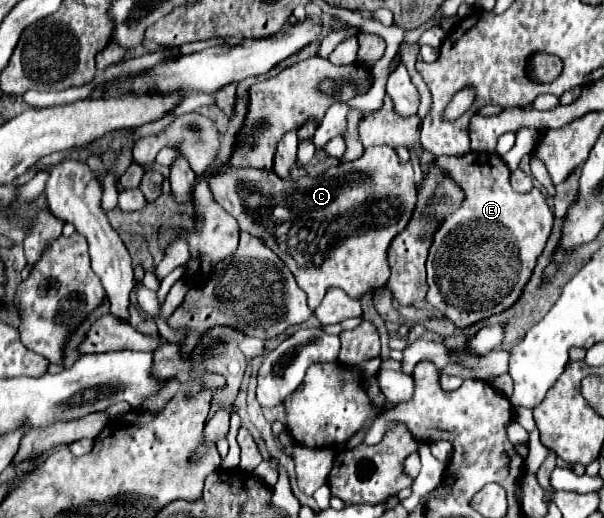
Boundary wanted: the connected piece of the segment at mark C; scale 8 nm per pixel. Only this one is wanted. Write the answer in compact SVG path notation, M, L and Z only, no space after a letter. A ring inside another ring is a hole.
M197 112L177 116L163 132L153 136L153 144L143 144L143 138L137 140L133 144L133 162L147 168L155 162L155 156L161 148L179 150L187 158L193 172L199 178L207 180L213 200L239 222L239 228L261 238L285 262L285 266L293 272L299 288L307 294L307 302L311 310L315 310L321 304L329 288L341 288L351 298L359 300L365 292L377 292L387 282L389 244L399 232L407 228L417 204L413 166L411 162L401 164L393 148L389 146L365 148L363 156L353 162L345 162L325 170L323 174L305 176L299 180L279 178L275 172L255 170L255 168L233 168L233 166L213 168L213 160L219 154L219 132L213 120Z

